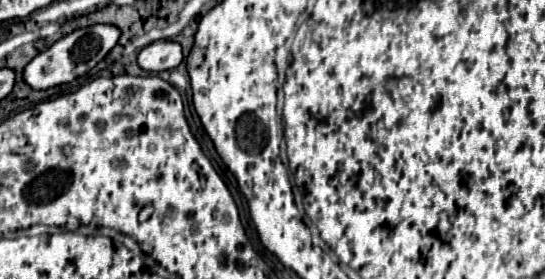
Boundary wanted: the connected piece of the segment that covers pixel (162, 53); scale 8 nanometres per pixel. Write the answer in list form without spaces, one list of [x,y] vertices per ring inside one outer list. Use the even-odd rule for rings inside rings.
[[[171,40],[153,42],[153,44],[145,46],[137,56],[137,64],[147,72],[173,70],[181,64],[181,60],[183,60],[181,44],[171,42]]]

